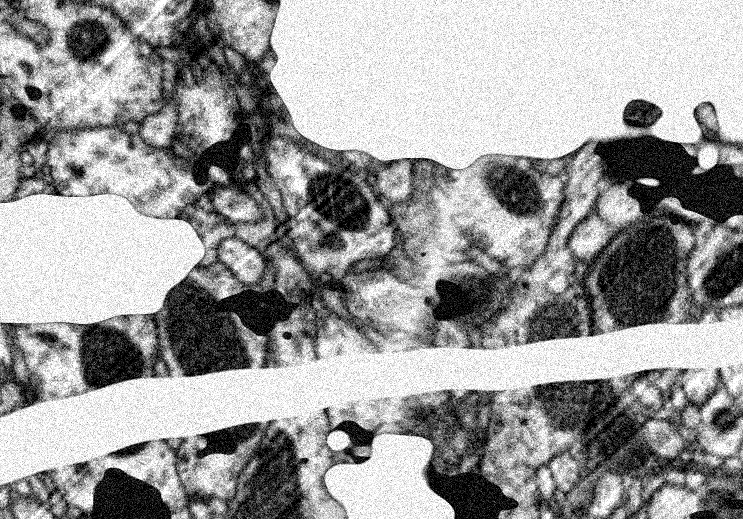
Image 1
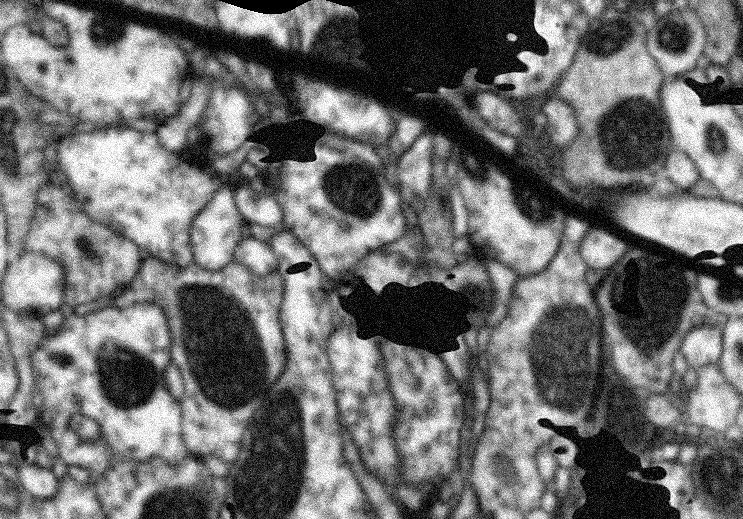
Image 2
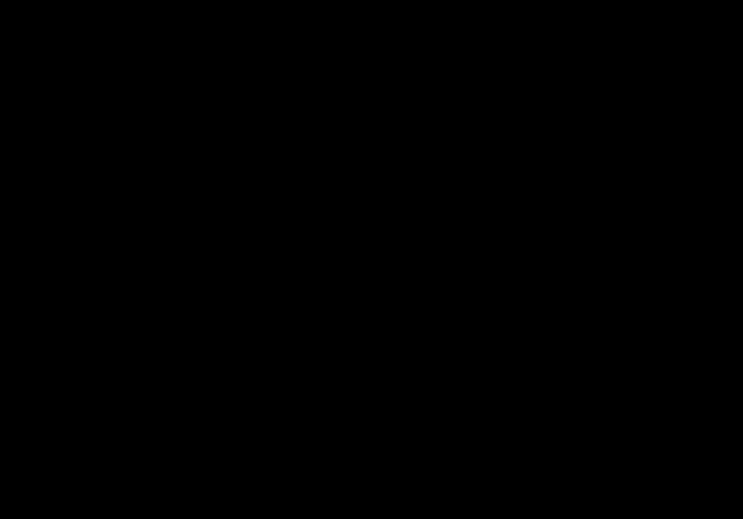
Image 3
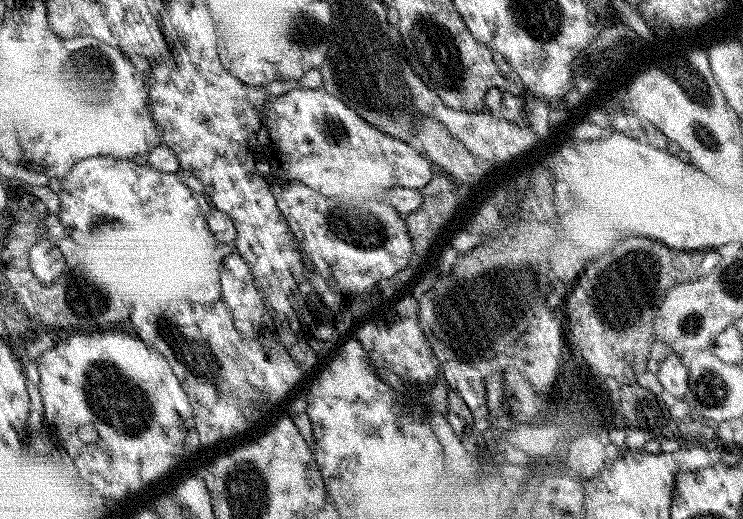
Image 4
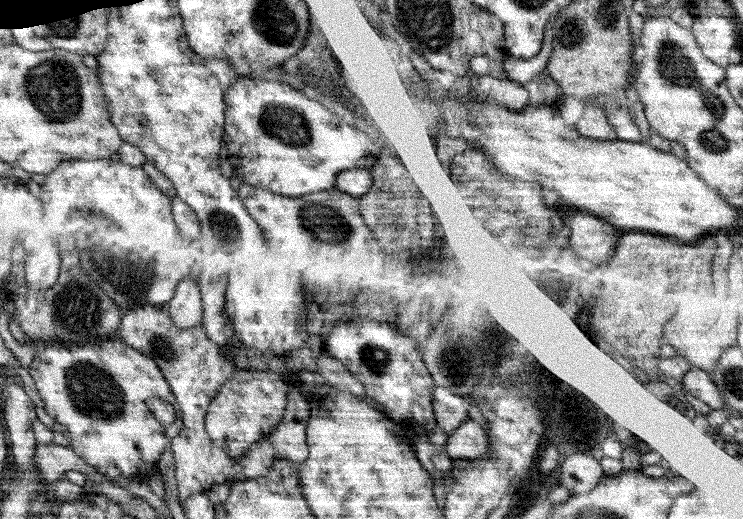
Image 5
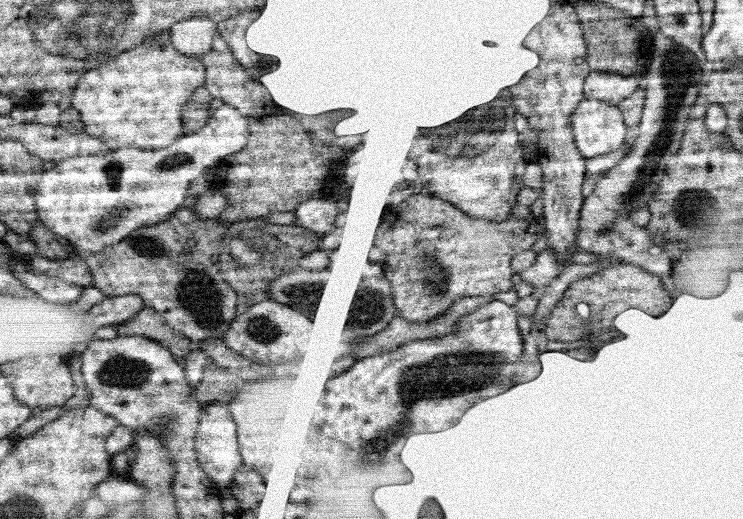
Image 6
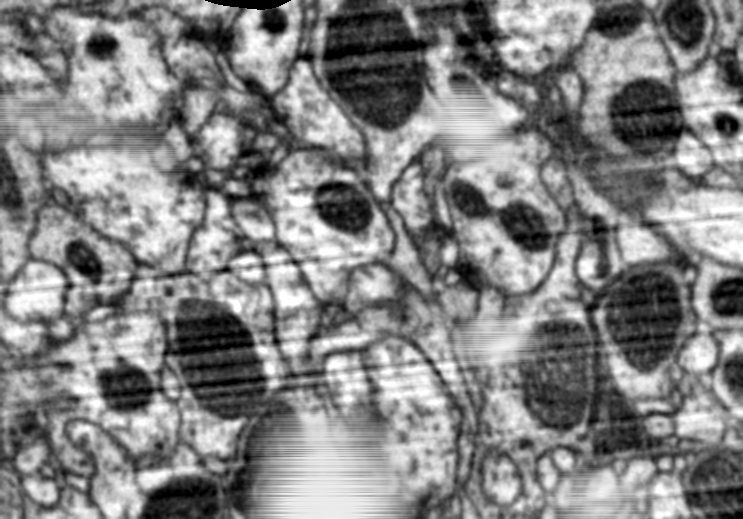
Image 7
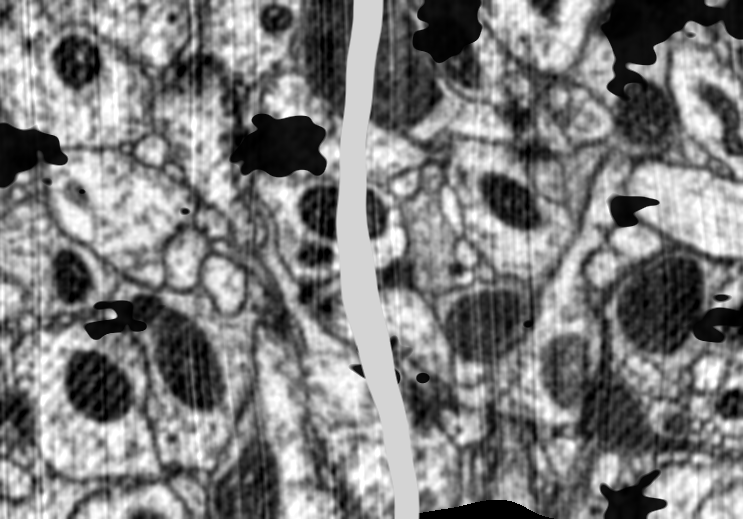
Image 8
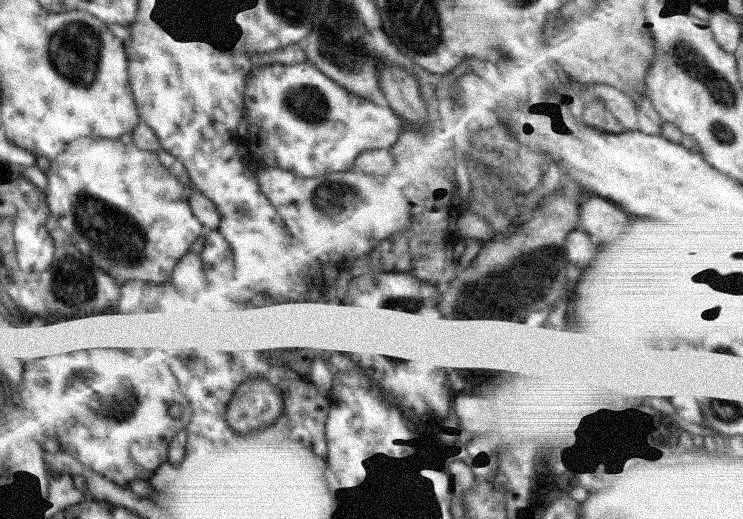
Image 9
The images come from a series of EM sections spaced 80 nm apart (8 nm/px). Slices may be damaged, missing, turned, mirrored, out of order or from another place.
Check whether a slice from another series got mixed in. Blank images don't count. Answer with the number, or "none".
6

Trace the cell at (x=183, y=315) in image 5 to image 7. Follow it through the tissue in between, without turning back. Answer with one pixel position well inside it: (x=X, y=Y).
(x=218, y=240)

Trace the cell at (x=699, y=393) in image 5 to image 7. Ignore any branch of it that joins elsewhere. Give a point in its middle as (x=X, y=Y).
(x=698, y=356)

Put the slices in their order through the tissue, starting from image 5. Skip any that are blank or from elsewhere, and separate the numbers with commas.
5, 9, 4, 8, 1, 2, 7

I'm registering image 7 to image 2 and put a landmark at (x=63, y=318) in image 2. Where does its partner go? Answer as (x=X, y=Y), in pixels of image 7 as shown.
(x=59, y=327)

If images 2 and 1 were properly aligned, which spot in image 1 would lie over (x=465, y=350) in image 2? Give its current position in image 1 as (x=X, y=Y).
(x=458, y=336)

